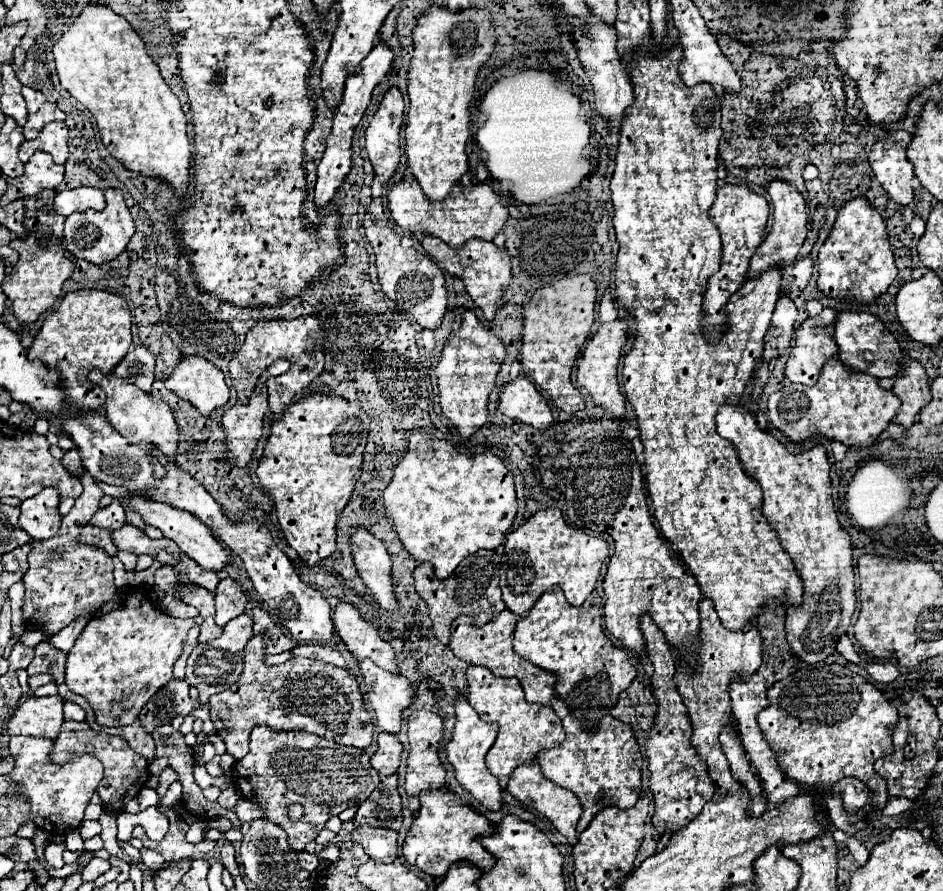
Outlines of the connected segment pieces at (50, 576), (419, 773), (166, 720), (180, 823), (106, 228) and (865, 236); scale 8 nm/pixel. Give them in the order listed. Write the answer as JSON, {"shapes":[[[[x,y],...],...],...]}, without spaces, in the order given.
{"shapes":[[[[82,473],[80,481],[84,485],[84,491],[76,499],[72,511],[62,517],[62,527],[58,535],[44,541],[32,541],[32,553],[28,557],[30,569],[24,575],[24,619],[52,635],[56,635],[60,629],[64,629],[68,623],[84,613],[96,613],[116,593],[112,559],[102,549],[78,541],[82,527],[88,525],[94,513],[100,509],[98,501],[104,495],[90,473]]],[[[414,711],[408,719],[408,739],[410,739],[410,757],[408,757],[408,771],[406,771],[406,793],[408,793],[408,805],[412,811],[420,809],[418,795],[428,789],[442,789],[446,769],[442,767],[442,761],[438,757],[438,745],[444,739],[444,727],[442,719],[436,713],[430,711]]],[[[172,679],[160,689],[140,713],[140,723],[146,733],[152,733],[160,725],[170,725],[176,715],[188,715],[200,705],[190,699],[188,683]]],[[[168,808],[167,815],[169,819],[169,830],[162,841],[152,841],[152,839],[148,839],[142,827],[136,827],[136,829],[133,830],[132,837],[142,839],[144,847],[162,853],[168,863],[180,861],[180,859],[188,859],[188,857],[202,857],[202,855],[206,855],[206,853],[204,853],[204,851],[206,851],[204,843],[192,845],[192,843],[186,841],[188,823],[178,814],[168,810]]],[[[108,189],[106,191],[106,209],[104,211],[84,211],[84,213],[72,213],[66,219],[64,225],[64,245],[66,249],[78,257],[86,259],[88,263],[102,265],[106,261],[116,259],[128,245],[128,241],[134,235],[134,219],[124,203],[120,189]]],[[[864,197],[848,201],[838,209],[834,229],[818,253],[818,289],[838,301],[856,301],[870,305],[876,297],[886,293],[890,283],[896,279],[898,269],[890,251],[886,225],[880,213],[868,205]]]]}

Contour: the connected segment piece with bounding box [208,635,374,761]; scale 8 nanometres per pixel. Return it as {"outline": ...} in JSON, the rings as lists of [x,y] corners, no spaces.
{"outline":[[[252,635],[244,647],[244,671],[240,679],[224,693],[212,695],[208,703],[216,733],[226,741],[226,751],[236,761],[248,753],[250,731],[260,723],[276,731],[308,731],[358,749],[372,745],[374,721],[352,673],[314,659],[294,657],[284,665],[272,667],[266,665],[264,659],[264,637]]]}

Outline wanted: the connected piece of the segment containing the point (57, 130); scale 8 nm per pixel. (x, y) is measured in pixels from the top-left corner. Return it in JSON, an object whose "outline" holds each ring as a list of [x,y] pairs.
{"outline":[[[52,121],[48,125],[44,125],[42,133],[36,139],[24,141],[20,145],[20,161],[26,163],[30,159],[30,155],[36,151],[50,153],[56,163],[66,163],[66,157],[68,157],[68,127],[66,127],[66,123]]]}

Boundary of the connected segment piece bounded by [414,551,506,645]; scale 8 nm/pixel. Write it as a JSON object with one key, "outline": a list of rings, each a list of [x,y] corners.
{"outline":[[[478,551],[476,555],[470,555],[462,561],[462,567],[458,567],[448,579],[438,581],[432,573],[432,565],[420,563],[414,569],[414,581],[418,595],[426,601],[428,615],[432,619],[432,629],[438,641],[448,645],[450,639],[450,623],[458,615],[472,615],[476,619],[476,625],[488,623],[492,617],[496,617],[500,611],[506,609],[502,601],[502,591],[498,585],[498,567],[500,567],[500,555],[494,551]]]}

